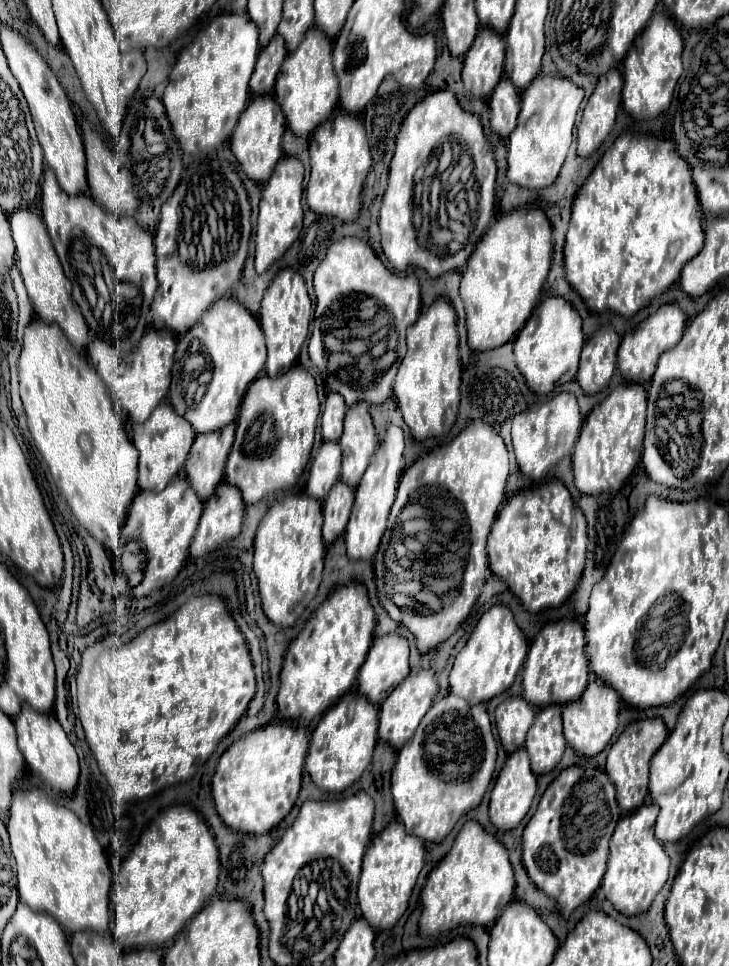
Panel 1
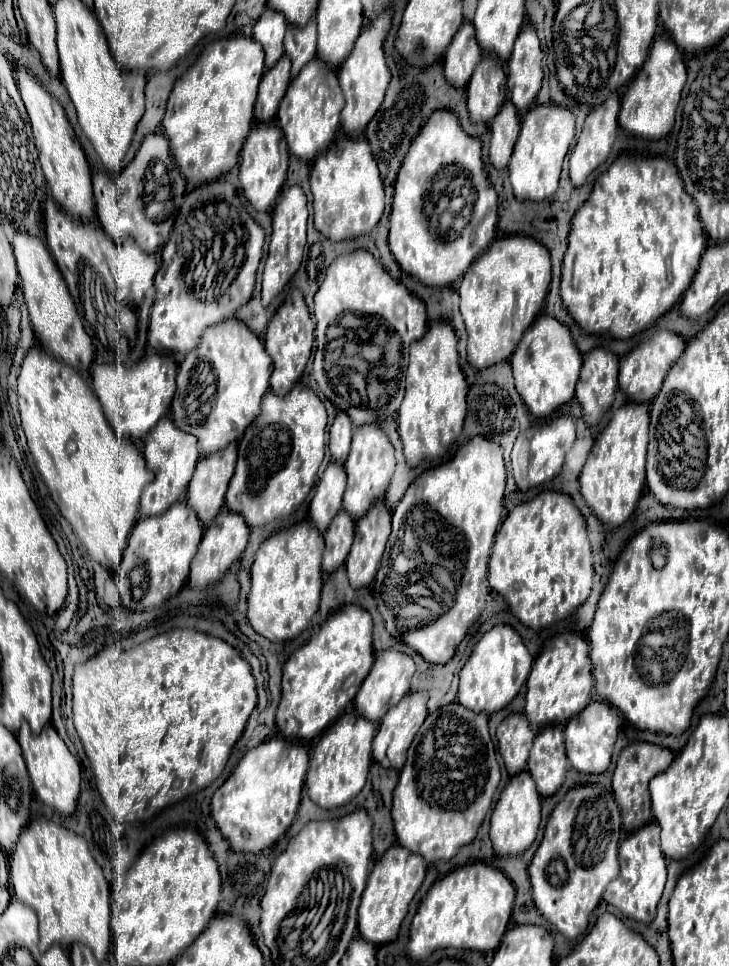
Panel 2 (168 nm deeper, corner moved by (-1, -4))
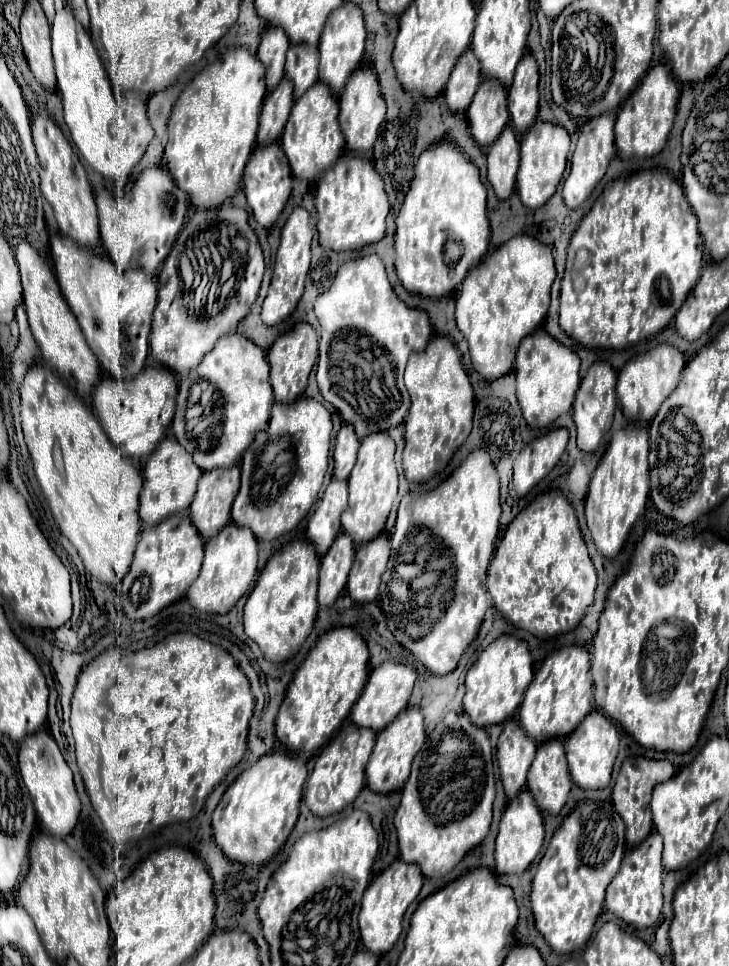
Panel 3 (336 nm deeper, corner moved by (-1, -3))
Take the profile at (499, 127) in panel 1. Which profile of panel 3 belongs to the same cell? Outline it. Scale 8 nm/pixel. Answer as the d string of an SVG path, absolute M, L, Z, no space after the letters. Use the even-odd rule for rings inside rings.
M506 127L502 137L488 149L488 181L500 199L506 199L514 191L520 145L516 131Z

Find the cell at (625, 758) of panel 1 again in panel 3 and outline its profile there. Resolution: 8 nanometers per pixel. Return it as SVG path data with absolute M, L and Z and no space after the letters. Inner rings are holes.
M628 757L624 759L614 789L612 803L614 809L626 823L626 841L630 847L636 847L652 831L652 813L650 813L650 793L656 783L664 783L674 775L674 765L668 759L648 759L648 757Z

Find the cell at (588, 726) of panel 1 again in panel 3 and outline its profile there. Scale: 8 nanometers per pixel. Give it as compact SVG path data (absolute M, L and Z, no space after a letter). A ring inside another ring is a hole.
M590 711L586 715L586 721L570 733L570 737L564 739L566 755L568 755L568 767L574 783L582 789L602 789L610 783L612 767L618 755L618 741L620 741L620 729L614 721L610 721L602 711Z

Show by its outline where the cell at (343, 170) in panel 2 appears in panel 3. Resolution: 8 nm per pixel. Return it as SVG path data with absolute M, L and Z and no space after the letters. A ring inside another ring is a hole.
M350 151L342 153L342 157L338 157L338 161L326 169L322 181L316 185L316 211L320 245L324 249L346 251L380 241L386 233L386 215L390 205L384 181L378 177L372 161Z

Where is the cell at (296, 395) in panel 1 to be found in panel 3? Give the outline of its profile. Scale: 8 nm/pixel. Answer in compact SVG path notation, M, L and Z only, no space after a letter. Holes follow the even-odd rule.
M300 397L290 405L274 403L268 429L254 437L240 459L242 485L232 505L232 521L250 527L264 541L292 531L318 499L328 469L330 435L330 411L316 399Z

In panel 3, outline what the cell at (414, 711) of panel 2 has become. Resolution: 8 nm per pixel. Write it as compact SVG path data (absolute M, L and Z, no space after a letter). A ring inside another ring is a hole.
M406 707L386 729L382 729L382 733L376 735L374 753L366 765L366 783L370 785L370 789L378 793L400 789L410 775L412 759L424 745L424 739L426 733L424 733L424 717L420 707Z

